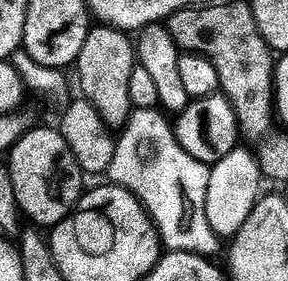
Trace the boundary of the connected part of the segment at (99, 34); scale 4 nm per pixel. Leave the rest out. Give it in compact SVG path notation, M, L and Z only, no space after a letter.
M101 24L91 29L88 40L84 40L84 52L80 52L76 63L81 97L90 101L92 108L100 112L104 124L108 124L115 132L121 131L132 113L128 80L132 80L135 65L135 43L131 35L114 26Z

